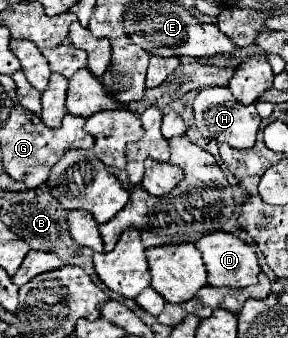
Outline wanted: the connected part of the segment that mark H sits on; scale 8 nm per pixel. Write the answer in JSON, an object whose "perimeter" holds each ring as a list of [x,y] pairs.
{"perimeter":[[[212,87],[198,93],[194,99],[194,119],[198,129],[206,139],[214,139],[218,143],[228,143],[234,149],[250,149],[256,143],[256,133],[260,125],[260,115],[256,105],[240,105],[228,87]]]}

